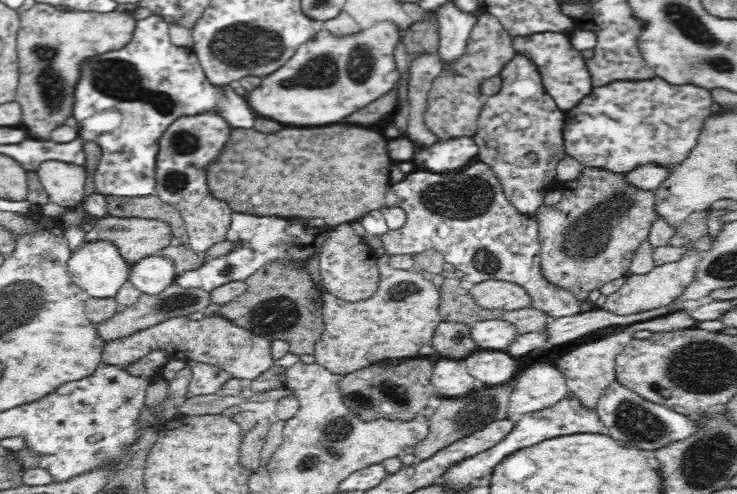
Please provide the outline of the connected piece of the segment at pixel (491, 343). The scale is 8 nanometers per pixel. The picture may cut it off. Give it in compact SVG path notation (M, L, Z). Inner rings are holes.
M486 320L473 323L471 337L479 349L504 351L518 336L513 324L503 320Z

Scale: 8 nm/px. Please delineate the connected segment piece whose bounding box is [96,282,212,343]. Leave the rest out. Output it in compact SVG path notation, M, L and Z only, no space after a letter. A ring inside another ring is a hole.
M172 284L163 292L156 295L141 295L136 304L126 306L121 312L114 313L114 316L96 325L99 336L103 337L106 343L116 340L117 337L129 336L138 329L148 328L150 325L160 324L160 321L168 320L169 317L188 316L192 312L201 312L212 304L210 293L201 289L182 288L178 284Z

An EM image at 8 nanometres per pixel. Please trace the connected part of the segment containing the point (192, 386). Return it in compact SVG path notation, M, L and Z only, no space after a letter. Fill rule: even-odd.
M187 360L186 365L192 370L192 378L188 384L190 396L219 393L231 378L228 371L206 362Z

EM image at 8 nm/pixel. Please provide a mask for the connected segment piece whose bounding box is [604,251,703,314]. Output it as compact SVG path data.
M689 251L676 262L655 266L646 274L630 274L624 285L611 296L606 298L604 308L612 313L636 313L644 309L660 308L662 305L672 304L676 301L696 276L699 260L703 253Z

